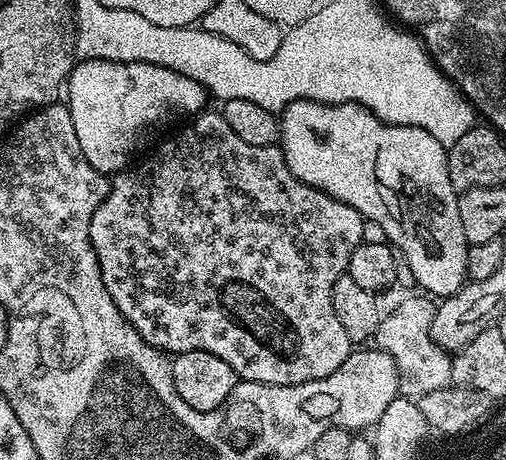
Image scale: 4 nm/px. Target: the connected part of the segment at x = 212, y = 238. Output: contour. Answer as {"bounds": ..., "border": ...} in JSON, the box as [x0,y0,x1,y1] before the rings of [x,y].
{"bounds":[90,112,365,386],"border":[[[201,112],[191,119],[185,130],[168,138],[156,151],[152,158],[145,162],[137,161],[120,171],[111,179],[108,194],[98,204],[94,216],[90,220],[90,240],[98,256],[98,264],[102,272],[102,280],[110,298],[122,312],[122,316],[152,346],[175,356],[182,352],[210,352],[221,360],[226,360],[230,368],[234,368],[237,379],[258,384],[274,384],[275,386],[293,386],[310,380],[318,380],[330,376],[334,368],[338,368],[348,359],[354,349],[350,336],[346,336],[346,328],[338,321],[332,303],[332,288],[336,281],[345,277],[350,256],[365,241],[365,218],[350,204],[298,180],[284,159],[284,151],[279,145],[259,146],[246,144],[239,136],[234,136],[230,124],[226,124],[223,113],[208,114]]]}

